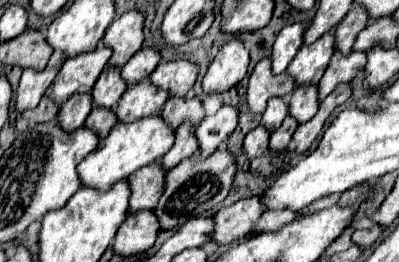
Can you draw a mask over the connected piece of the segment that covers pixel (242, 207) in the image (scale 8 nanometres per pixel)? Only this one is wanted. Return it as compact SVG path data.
M251 196L235 202L229 208L221 208L215 214L217 228L215 228L215 242L217 244L231 244L251 236L259 216L263 214L263 198Z

